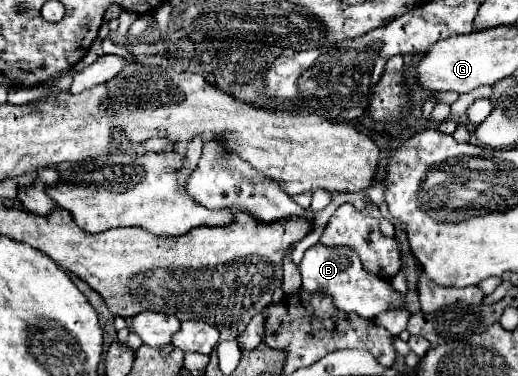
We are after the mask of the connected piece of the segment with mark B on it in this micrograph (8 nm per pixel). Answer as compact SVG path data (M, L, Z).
M314 244L306 250L302 262L300 262L300 274L302 274L302 288L310 294L326 294L332 296L334 306L342 312L354 312L362 318L374 318L380 312L386 312L388 308L400 308L404 304L404 298L382 278L374 276L372 272L366 272L362 268L360 256L350 248L330 248L324 244Z

